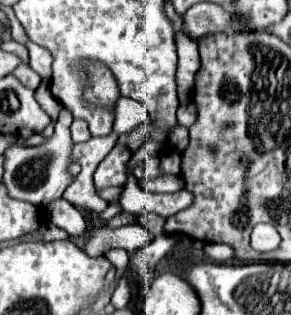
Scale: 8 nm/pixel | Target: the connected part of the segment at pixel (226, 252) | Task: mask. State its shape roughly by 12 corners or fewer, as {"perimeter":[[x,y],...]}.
{"perimeter":[[205,244],[203,252],[215,262],[231,262],[233,248],[227,244]]}

